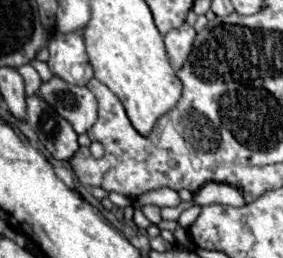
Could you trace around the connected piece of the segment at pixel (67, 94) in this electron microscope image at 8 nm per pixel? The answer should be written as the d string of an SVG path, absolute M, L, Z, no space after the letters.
M52 77L50 81L42 83L38 97L54 107L54 111L64 117L76 133L86 133L98 117L96 97L90 93L90 89L70 85L60 77Z

